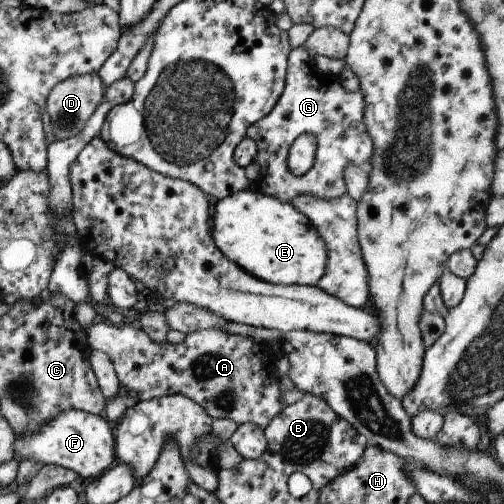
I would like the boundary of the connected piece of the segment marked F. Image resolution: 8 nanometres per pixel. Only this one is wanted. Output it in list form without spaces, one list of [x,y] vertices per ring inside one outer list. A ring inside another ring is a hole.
[[[70,409],[59,413],[35,433],[19,433],[15,439],[15,456],[21,462],[32,459],[44,465],[60,465],[72,469],[80,476],[80,482],[100,478],[117,462],[115,437],[103,415]]]

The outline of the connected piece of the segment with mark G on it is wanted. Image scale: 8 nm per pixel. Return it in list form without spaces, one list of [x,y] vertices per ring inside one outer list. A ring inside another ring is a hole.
[[[304,46],[292,49],[287,58],[287,73],[285,87],[274,105],[274,108],[264,118],[248,128],[247,137],[252,139],[258,147],[256,161],[260,164],[259,175],[256,178],[258,190],[268,196],[290,202],[298,195],[312,195],[323,199],[333,199],[346,193],[344,172],[348,163],[367,166],[373,155],[373,142],[363,124],[364,99],[360,89],[346,90],[331,73],[324,73],[317,69],[313,62],[314,56],[308,53]],[[304,133],[315,136],[317,149],[312,168],[302,176],[294,176],[289,169],[289,148],[292,143]]]

